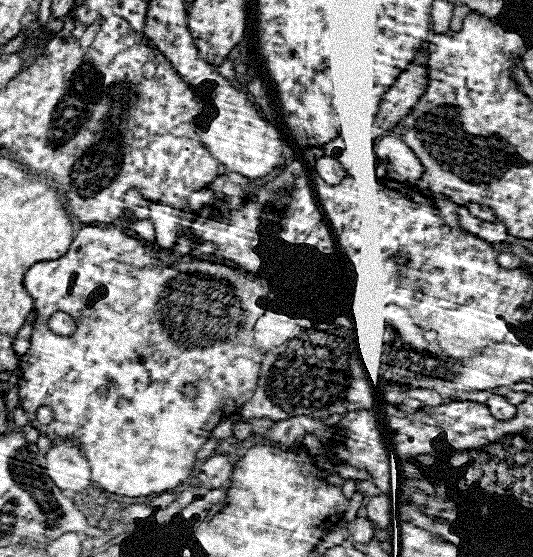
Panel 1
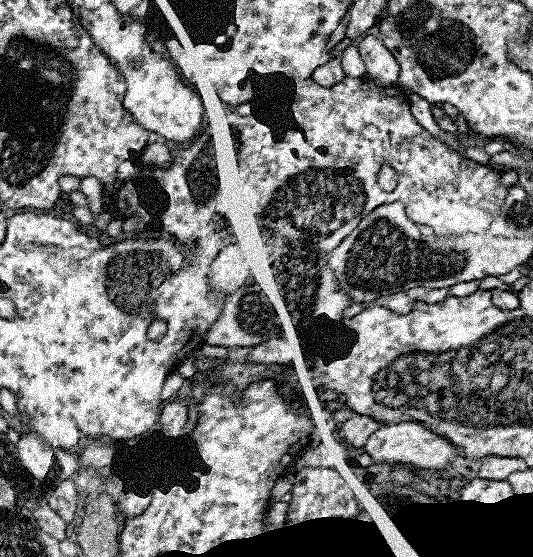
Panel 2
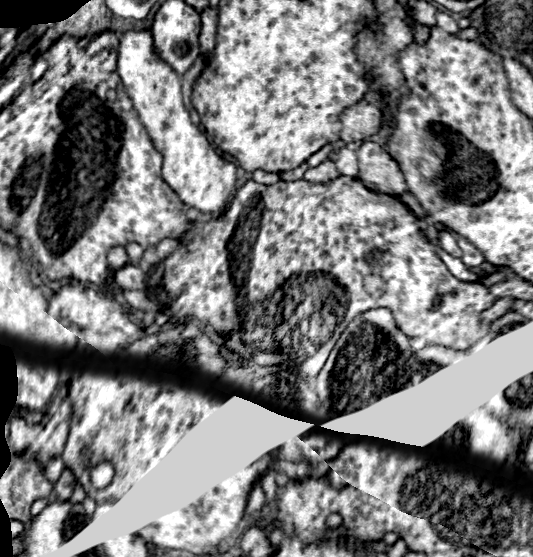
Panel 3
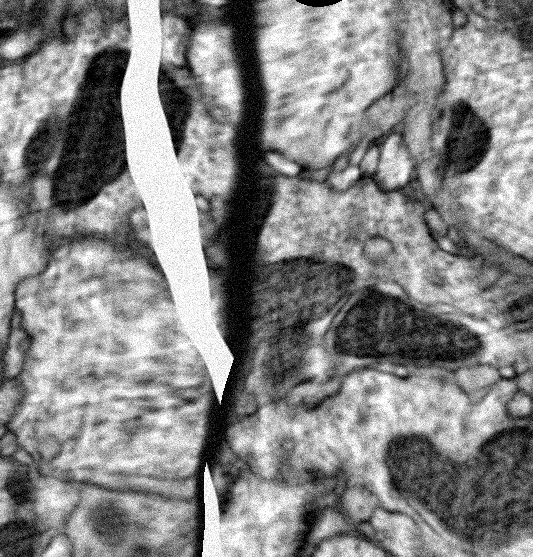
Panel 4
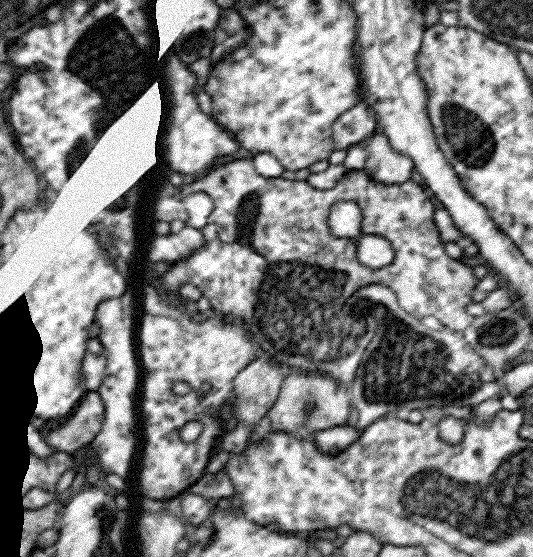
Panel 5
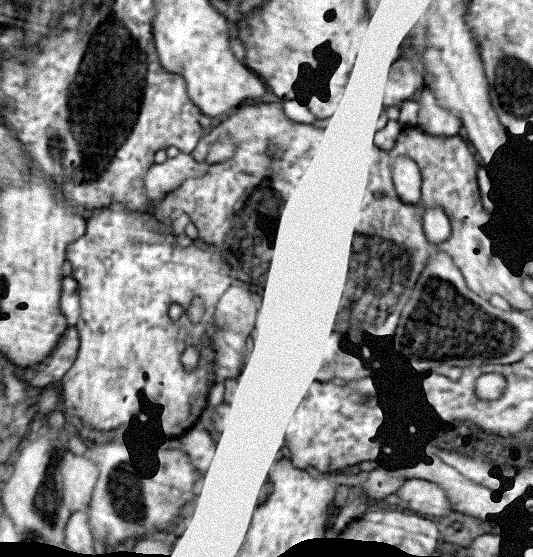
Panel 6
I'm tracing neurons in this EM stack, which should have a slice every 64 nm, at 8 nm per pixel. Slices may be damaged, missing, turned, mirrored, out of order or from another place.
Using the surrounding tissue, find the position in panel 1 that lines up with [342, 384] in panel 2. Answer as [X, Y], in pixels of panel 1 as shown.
[366, 466]

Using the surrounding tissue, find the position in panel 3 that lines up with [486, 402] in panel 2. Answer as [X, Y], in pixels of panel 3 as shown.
[496, 521]

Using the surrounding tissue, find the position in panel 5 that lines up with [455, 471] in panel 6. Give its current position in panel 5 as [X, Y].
[430, 534]

